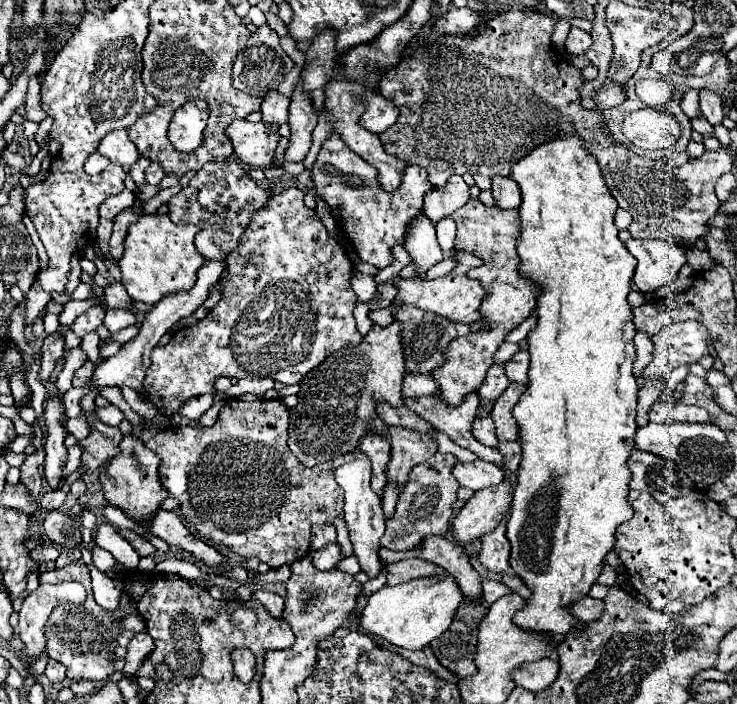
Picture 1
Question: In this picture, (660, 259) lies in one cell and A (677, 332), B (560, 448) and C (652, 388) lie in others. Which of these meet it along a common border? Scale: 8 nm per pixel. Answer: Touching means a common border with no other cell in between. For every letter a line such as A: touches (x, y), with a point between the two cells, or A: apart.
A: apart
B: touches (634, 270)
C: apart

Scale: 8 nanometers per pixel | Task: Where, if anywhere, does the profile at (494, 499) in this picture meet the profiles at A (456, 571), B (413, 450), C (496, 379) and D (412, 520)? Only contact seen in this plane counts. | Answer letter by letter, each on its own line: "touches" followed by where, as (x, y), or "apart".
A: touches (456, 540)
B: apart
C: apart
D: touches (451, 523)

